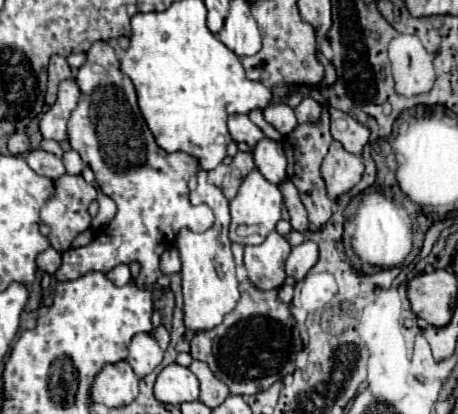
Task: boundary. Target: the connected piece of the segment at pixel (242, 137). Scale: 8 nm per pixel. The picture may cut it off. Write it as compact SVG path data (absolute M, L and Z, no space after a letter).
M231 114L227 124L229 124L229 134L235 142L245 142L247 146L255 148L255 144L263 138L263 132L249 120L249 116Z

